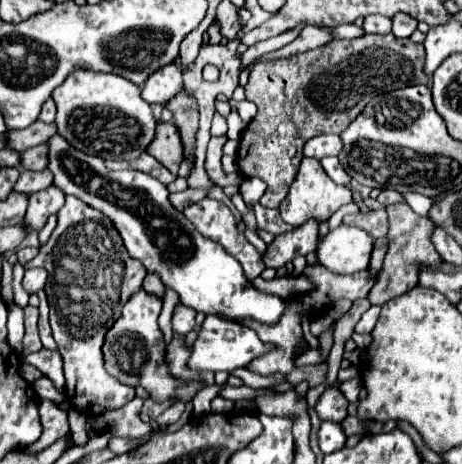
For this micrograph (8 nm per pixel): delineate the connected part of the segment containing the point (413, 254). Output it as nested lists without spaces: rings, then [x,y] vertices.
[[[394,203],[386,207],[388,211],[388,221],[390,221],[390,231],[388,231],[388,253],[384,259],[384,267],[376,277],[374,287],[368,293],[368,299],[372,305],[384,305],[386,301],[410,291],[418,283],[418,275],[422,267],[438,265],[442,263],[442,257],[434,249],[434,243],[430,241],[430,233],[434,233],[434,223],[424,217],[414,213],[406,203]]]

